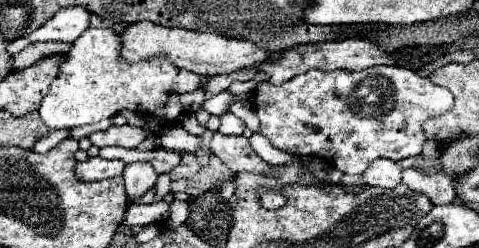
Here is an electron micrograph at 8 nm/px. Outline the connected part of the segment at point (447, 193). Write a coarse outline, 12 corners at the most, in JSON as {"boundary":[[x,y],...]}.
{"boundary":[[410,166],[402,182],[434,204],[456,198],[444,170],[428,172]]}

